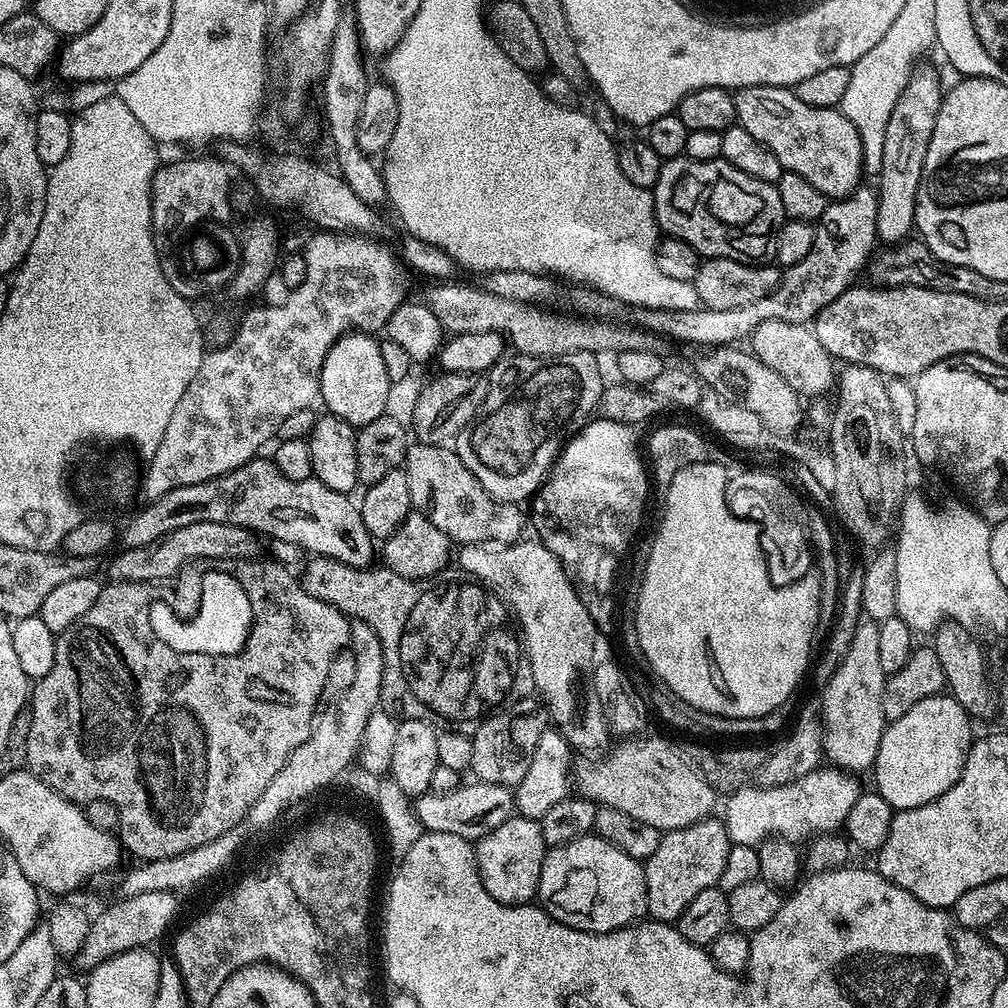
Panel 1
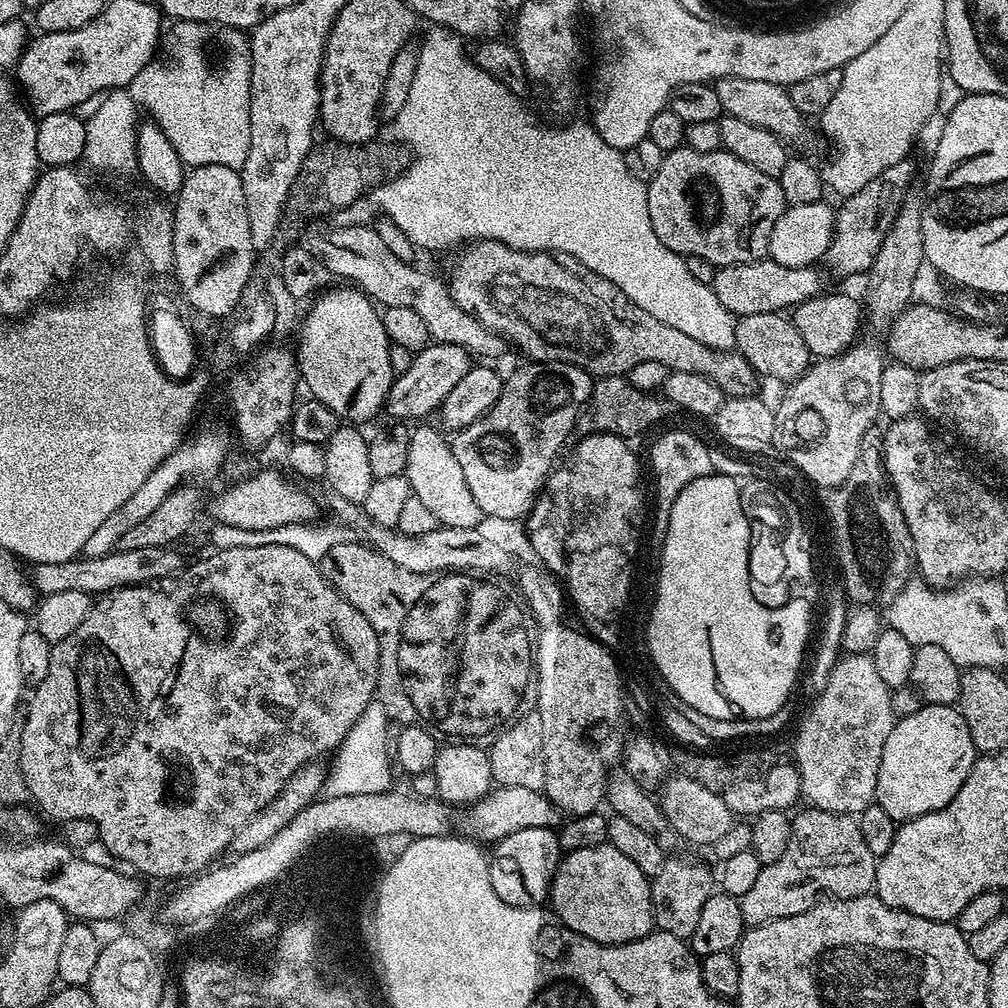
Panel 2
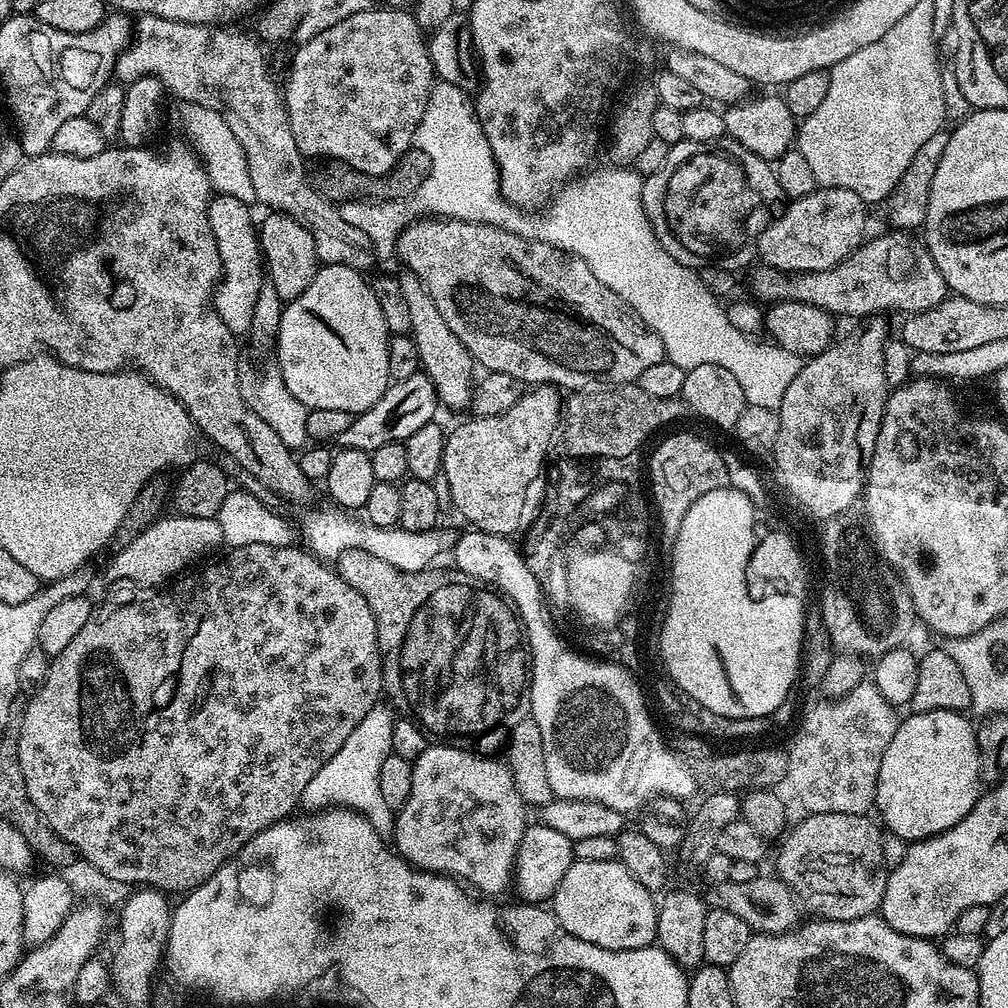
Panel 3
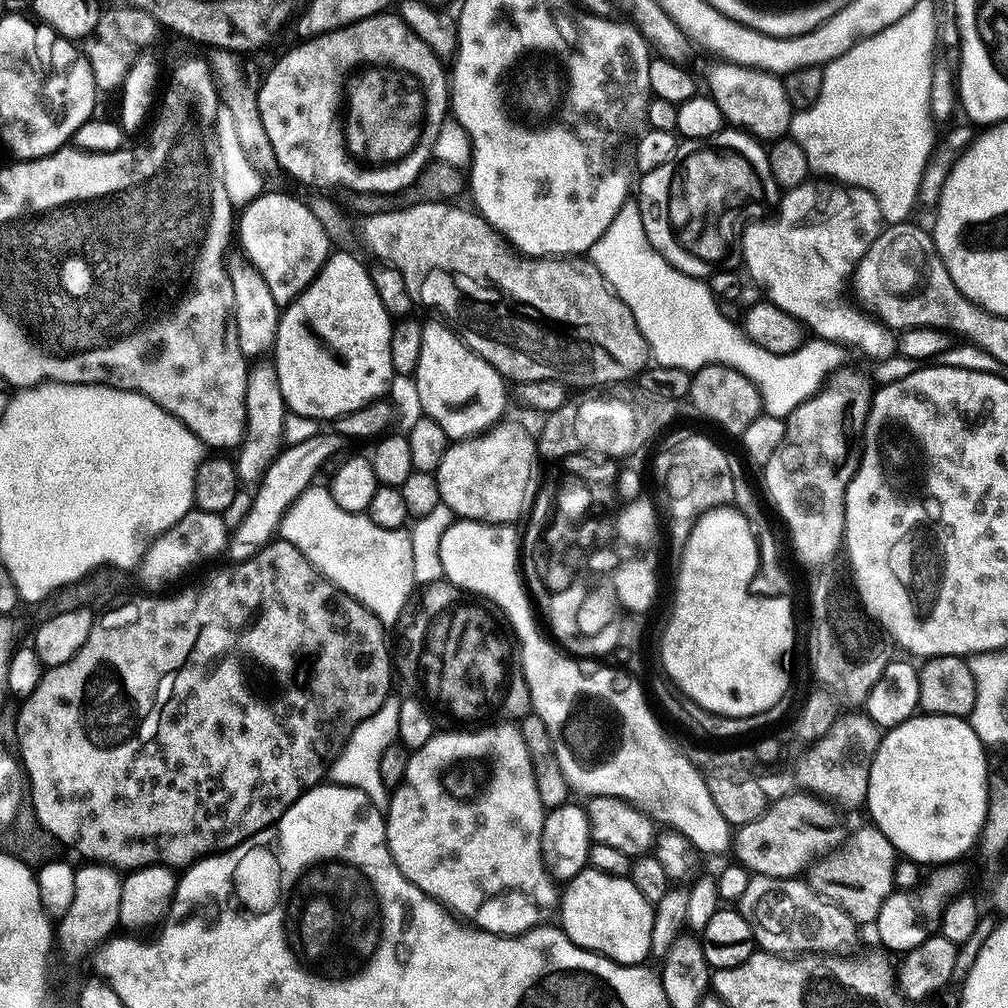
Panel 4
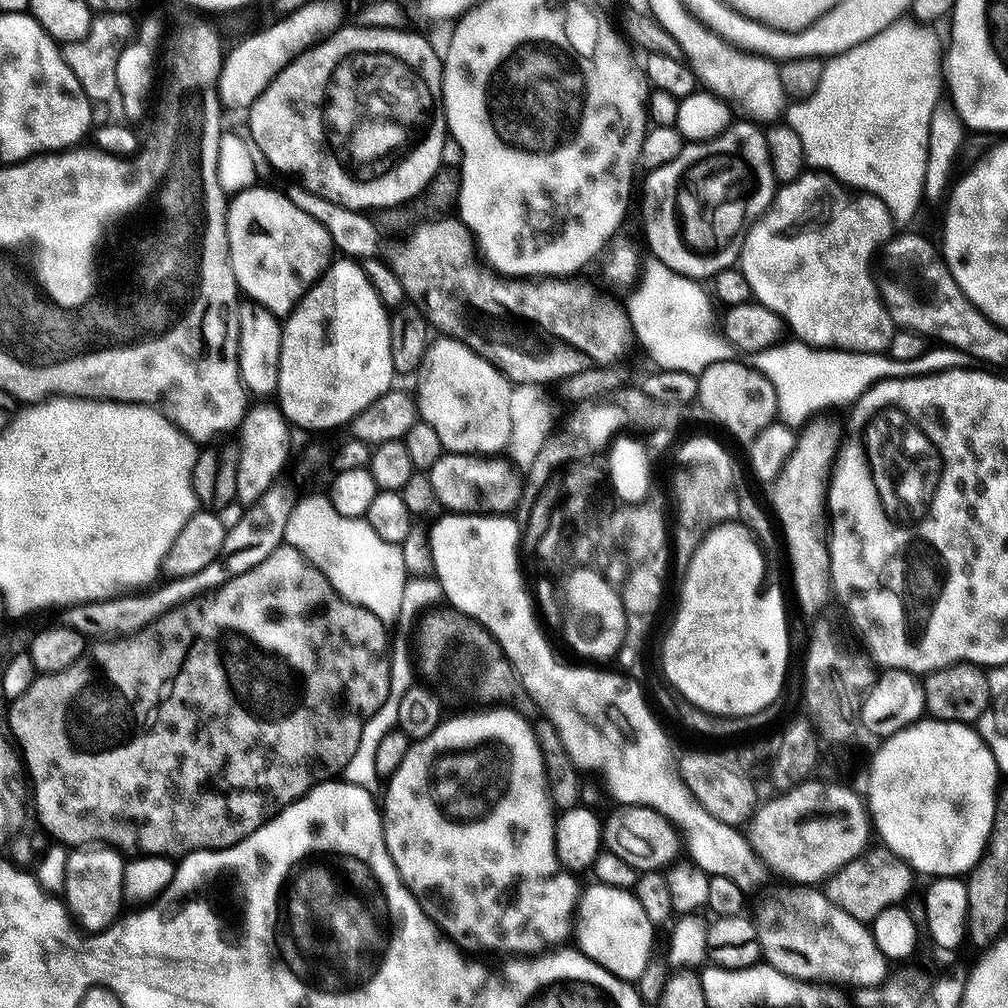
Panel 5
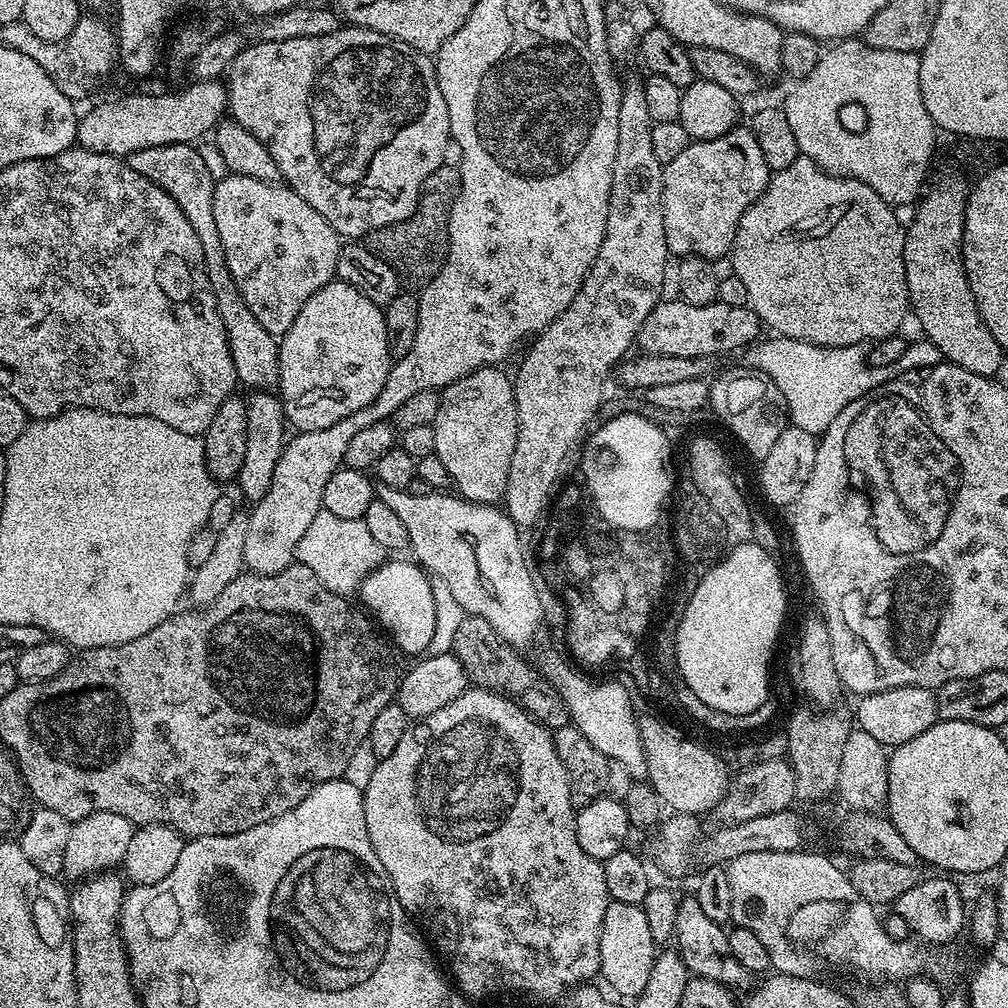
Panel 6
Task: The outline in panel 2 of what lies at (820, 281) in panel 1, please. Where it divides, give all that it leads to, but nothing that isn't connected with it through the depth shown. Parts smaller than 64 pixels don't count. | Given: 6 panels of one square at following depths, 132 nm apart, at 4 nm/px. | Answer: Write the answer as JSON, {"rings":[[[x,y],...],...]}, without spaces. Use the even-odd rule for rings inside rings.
{"rings":[[[911,159],[898,161],[890,170],[878,174],[862,190],[843,201],[841,208],[835,209],[836,220],[832,223],[832,238],[828,242],[826,264],[840,276],[856,276],[867,273],[872,267],[874,258],[882,246],[885,234],[890,230],[896,209],[903,204],[904,197],[909,195],[912,179],[916,176],[916,168]]]}

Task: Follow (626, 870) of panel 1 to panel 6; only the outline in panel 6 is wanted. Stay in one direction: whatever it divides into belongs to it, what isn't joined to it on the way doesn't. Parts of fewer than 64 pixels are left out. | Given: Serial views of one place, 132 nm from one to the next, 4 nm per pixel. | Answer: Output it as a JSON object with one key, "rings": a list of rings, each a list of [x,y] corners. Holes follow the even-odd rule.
{"rings":[[[609,902],[602,918],[602,930],[600,931],[600,970],[599,975],[617,992],[615,995],[630,996],[636,998],[646,986],[646,980],[650,977],[653,960],[658,953],[658,946],[652,940],[650,925],[646,922],[646,914],[639,904],[627,904],[626,902]]]}

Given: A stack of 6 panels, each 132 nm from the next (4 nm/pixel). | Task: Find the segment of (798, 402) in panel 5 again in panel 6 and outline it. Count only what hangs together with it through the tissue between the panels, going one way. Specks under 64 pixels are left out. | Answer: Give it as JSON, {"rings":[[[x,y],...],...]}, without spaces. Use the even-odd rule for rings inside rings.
{"rings":[[[777,335],[772,339],[776,340],[764,338],[759,341],[755,349],[755,363],[759,371],[765,372],[774,386],[782,390],[782,398],[788,407],[788,419],[795,427],[813,434],[823,434],[847,404],[868,391],[872,365],[861,345],[823,348],[792,340],[788,336]]]}

